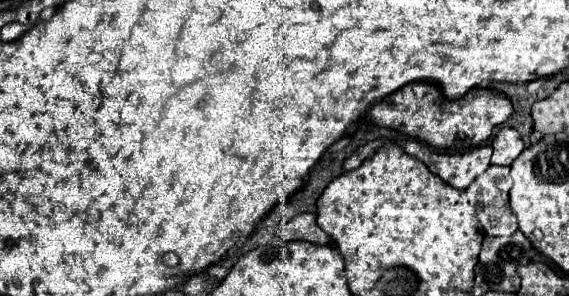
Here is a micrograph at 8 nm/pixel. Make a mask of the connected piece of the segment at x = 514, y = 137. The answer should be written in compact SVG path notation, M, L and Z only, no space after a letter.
M504 127L494 137L492 147L494 147L492 165L512 165L512 161L522 153L524 143L522 143L516 129L506 129Z

